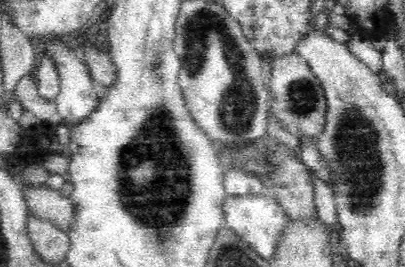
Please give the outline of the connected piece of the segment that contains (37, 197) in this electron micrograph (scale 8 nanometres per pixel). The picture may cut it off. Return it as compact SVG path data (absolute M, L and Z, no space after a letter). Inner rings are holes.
M48 183L20 185L21 198L24 199L29 216L45 220L65 234L72 232L76 205L70 196L50 187Z

